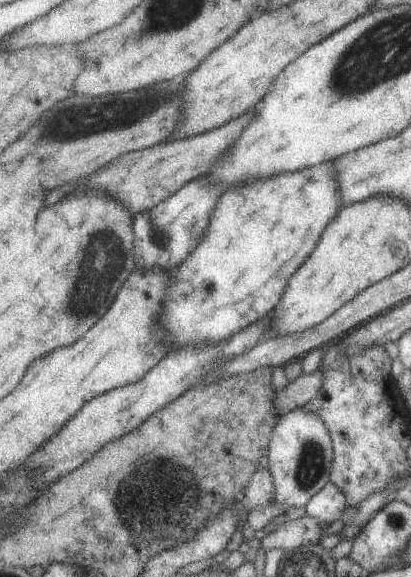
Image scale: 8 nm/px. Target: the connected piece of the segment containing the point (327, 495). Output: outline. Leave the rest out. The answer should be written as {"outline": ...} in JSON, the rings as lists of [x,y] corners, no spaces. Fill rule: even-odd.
{"outline":[[[327,482],[304,505],[306,514],[327,526],[335,519],[341,518],[346,508],[346,499],[343,492],[331,482]]]}

